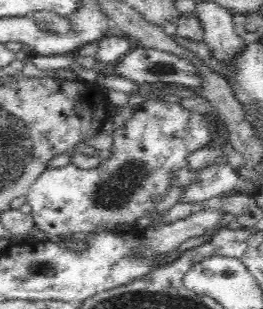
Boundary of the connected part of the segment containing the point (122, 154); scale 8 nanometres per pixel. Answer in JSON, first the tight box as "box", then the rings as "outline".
{"box":[27,100,222,251],"outline":[[[147,100],[142,102],[141,104],[137,104],[134,106],[134,116],[128,120],[128,122],[124,122],[120,128],[116,128],[113,132],[113,144],[110,148],[111,155],[103,160],[100,166],[96,166],[96,168],[78,168],[74,163],[70,162],[64,167],[57,167],[52,169],[46,169],[37,179],[34,184],[30,187],[29,193],[27,194],[27,203],[31,206],[31,215],[34,219],[35,228],[38,230],[42,230],[42,232],[46,232],[48,236],[50,236],[52,241],[58,242],[59,244],[67,246],[70,250],[76,251],[84,251],[84,248],[87,246],[87,242],[85,241],[64,241],[64,236],[68,236],[68,234],[78,234],[78,232],[85,232],[90,234],[90,232],[96,232],[98,226],[105,226],[106,224],[113,224],[115,226],[123,226],[123,227],[131,227],[136,229],[136,225],[133,225],[137,219],[147,220],[152,212],[155,210],[155,206],[158,203],[156,200],[153,200],[153,197],[157,194],[166,194],[166,190],[168,190],[170,184],[171,172],[176,170],[177,168],[187,167],[187,158],[194,152],[195,150],[200,150],[206,146],[213,146],[218,141],[218,130],[222,127],[221,124],[216,122],[213,116],[208,116],[204,114],[200,114],[197,112],[193,112],[188,110],[180,103],[170,103],[161,100]]]}

